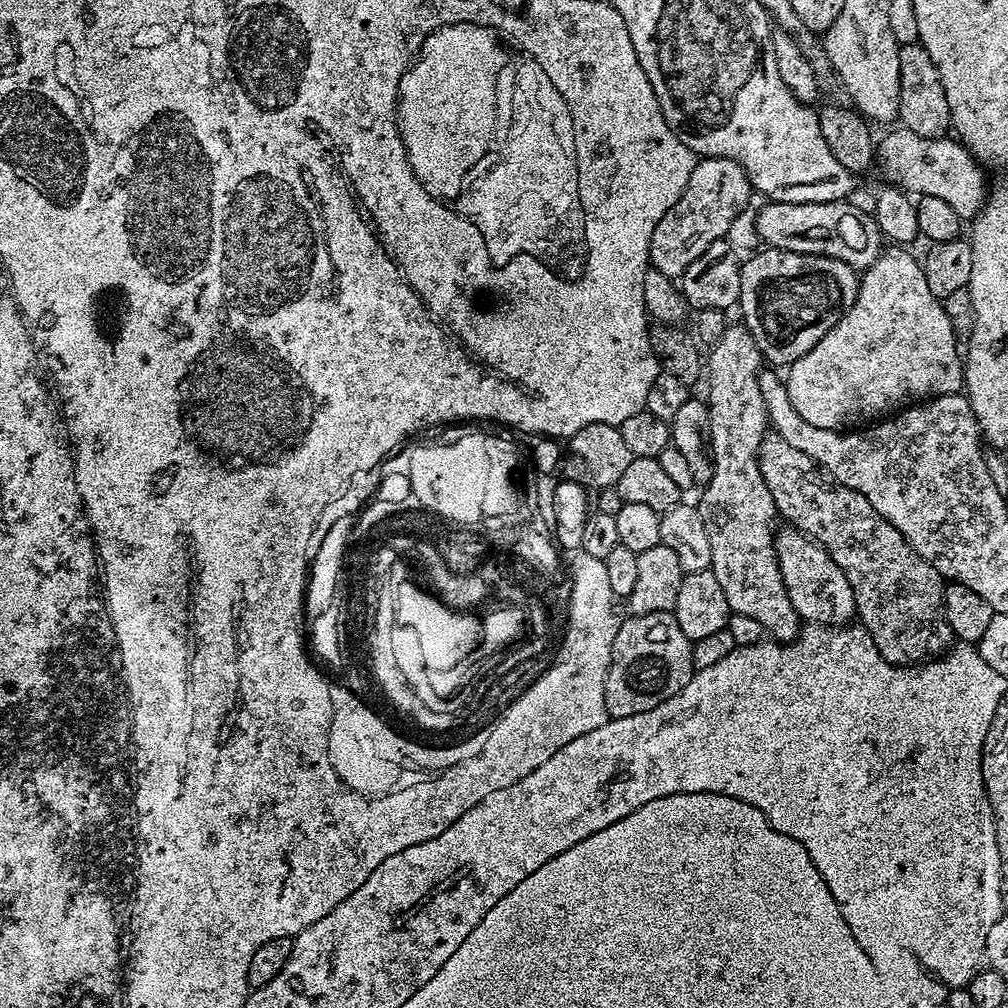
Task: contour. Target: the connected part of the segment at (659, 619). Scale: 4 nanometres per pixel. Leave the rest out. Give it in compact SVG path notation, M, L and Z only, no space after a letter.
M672 612L629 615L627 619L621 619L616 629L612 661L604 687L606 710L613 720L654 710L654 706L666 702L666 698L674 698L674 694L678 694L678 690L690 682L694 671L692 641L682 634Z

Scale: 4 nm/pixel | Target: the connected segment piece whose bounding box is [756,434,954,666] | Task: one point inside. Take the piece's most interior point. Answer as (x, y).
(899, 597)

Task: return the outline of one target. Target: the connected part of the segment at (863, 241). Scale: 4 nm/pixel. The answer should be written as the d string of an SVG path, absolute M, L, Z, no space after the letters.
M775 202L765 203L765 208L760 208L756 213L756 228L759 239L767 247L781 248L783 252L797 252L798 254L810 254L811 256L829 256L838 262L846 262L850 267L857 270L863 270L871 266L877 260L882 251L882 235L879 226L876 224L875 215L864 214L861 210L856 210L846 202L833 202L831 204L778 204Z

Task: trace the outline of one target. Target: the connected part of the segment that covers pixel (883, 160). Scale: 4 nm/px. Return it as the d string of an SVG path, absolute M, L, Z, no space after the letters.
M903 126L897 129L878 144L878 168L880 164L888 179L885 181L916 198L942 198L942 202L950 205L961 221L971 221L986 199L986 172L980 161L959 139L919 136Z

